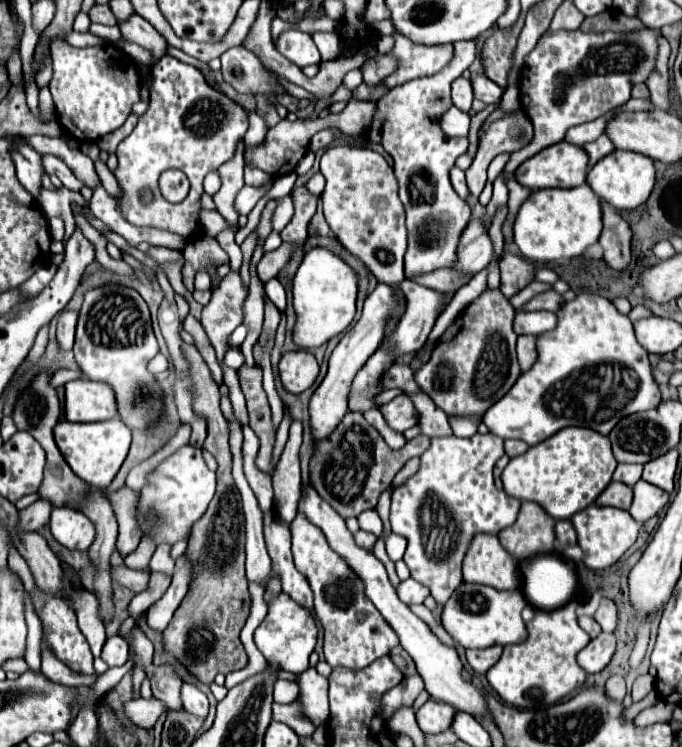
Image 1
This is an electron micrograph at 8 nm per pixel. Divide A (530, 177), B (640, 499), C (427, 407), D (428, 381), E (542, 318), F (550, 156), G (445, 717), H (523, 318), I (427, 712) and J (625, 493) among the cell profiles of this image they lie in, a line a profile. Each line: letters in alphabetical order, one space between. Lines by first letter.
A F
B
C
D
E H
G I
J

